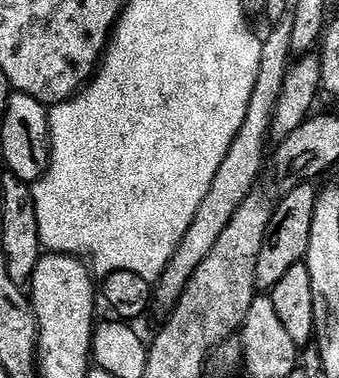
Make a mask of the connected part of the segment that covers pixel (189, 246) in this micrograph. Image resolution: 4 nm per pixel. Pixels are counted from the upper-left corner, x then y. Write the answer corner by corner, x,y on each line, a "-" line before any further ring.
292,20
276,22
269,34
264,34
261,42
261,59
259,61
259,79
255,81
255,91
251,93
251,103
247,109
247,115
243,121
243,127
239,129
223,163
219,165
219,171
215,171
215,179
211,179
211,187
207,187
207,195
203,195
203,203
199,203
199,211
195,211
195,219
191,227
183,235
179,247
171,255
167,267
161,272
161,276
155,282
153,300
156,308
172,311
177,306
177,300
183,295
183,291
189,285
189,281
195,275
199,263
211,255
211,247
219,235
223,235
227,223
243,207
243,199
247,199
258,188
257,180
261,177
261,168
267,165
267,153
265,157
265,144
270,144
271,130
275,107
281,98
283,91
283,79
287,75
294,56
291,51
291,27

